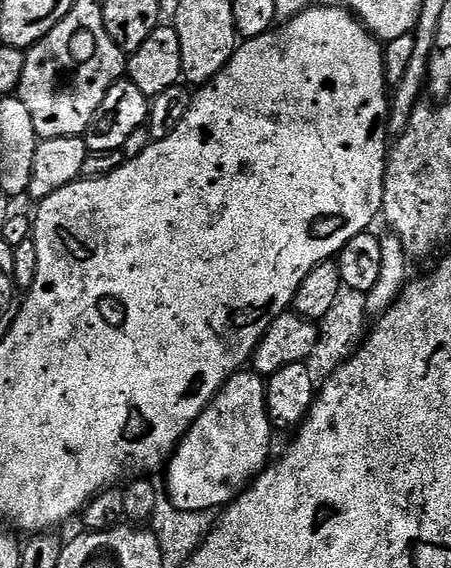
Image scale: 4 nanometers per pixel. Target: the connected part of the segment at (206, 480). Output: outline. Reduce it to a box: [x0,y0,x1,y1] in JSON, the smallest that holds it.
[164,369,273,513]

